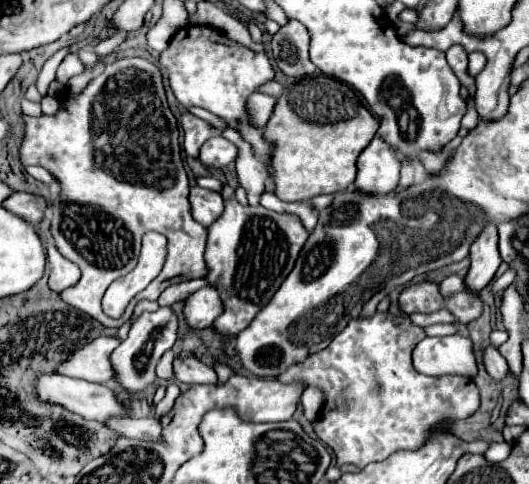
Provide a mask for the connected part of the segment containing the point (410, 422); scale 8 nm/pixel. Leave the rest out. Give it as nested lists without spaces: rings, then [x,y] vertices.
[[[376,312],[376,314],[374,314],[372,318],[368,318],[368,320],[352,320],[352,322],[328,344],[328,348],[310,354],[304,362],[290,366],[286,372],[282,372],[282,374],[278,376],[278,380],[280,380],[282,384],[302,384],[302,386],[314,386],[314,388],[322,390],[322,394],[324,394],[324,406],[322,406],[322,412],[320,412],[318,420],[316,420],[312,426],[314,426],[316,436],[332,448],[332,452],[336,454],[338,464],[352,464],[352,466],[364,468],[366,464],[380,462],[380,460],[388,458],[388,456],[394,454],[396,450],[418,450],[418,448],[426,442],[432,424],[444,421],[451,423],[456,420],[468,418],[478,410],[480,398],[478,398],[478,388],[476,388],[476,384],[474,384],[472,378],[468,378],[468,376],[442,376],[442,378],[436,378],[436,376],[424,376],[424,374],[420,374],[420,372],[414,370],[414,366],[412,366],[412,350],[414,350],[416,344],[418,344],[420,340],[424,340],[424,338],[426,338],[424,330],[418,328],[418,326],[414,326],[410,320],[406,320],[406,318],[396,318],[396,316],[388,314],[388,312]]]

